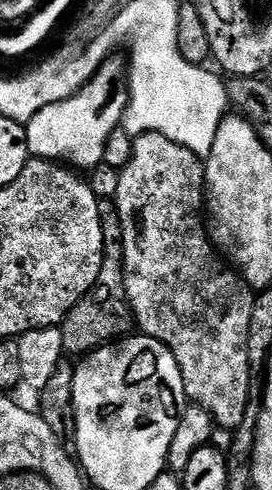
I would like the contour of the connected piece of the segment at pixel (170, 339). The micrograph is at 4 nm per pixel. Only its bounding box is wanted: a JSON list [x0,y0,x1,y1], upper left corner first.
[115,132,254,430]

